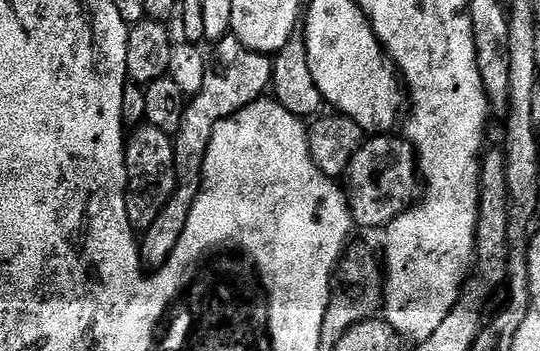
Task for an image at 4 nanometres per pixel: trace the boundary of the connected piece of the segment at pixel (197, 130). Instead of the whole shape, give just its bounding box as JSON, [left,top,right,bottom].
[140,35,274,270]

